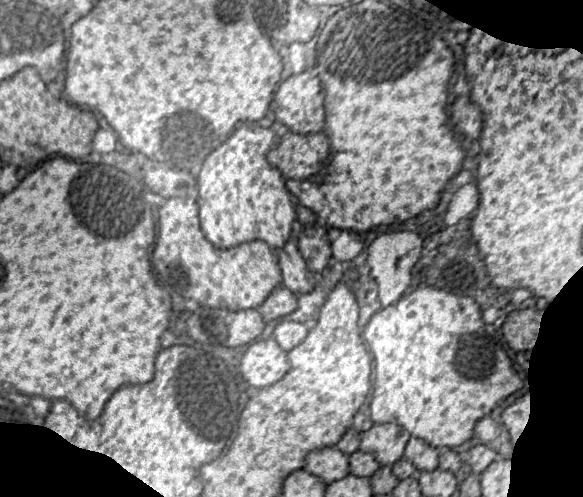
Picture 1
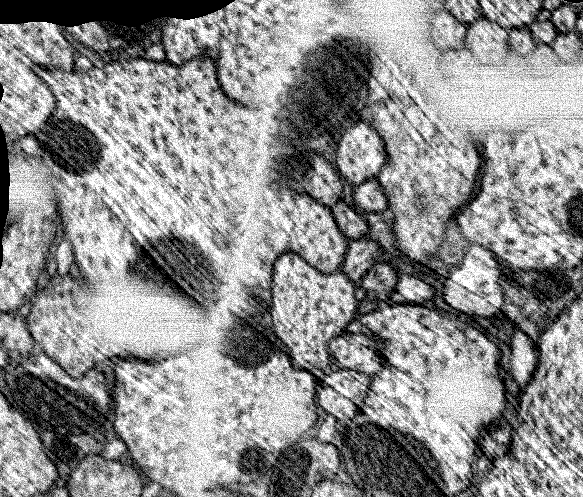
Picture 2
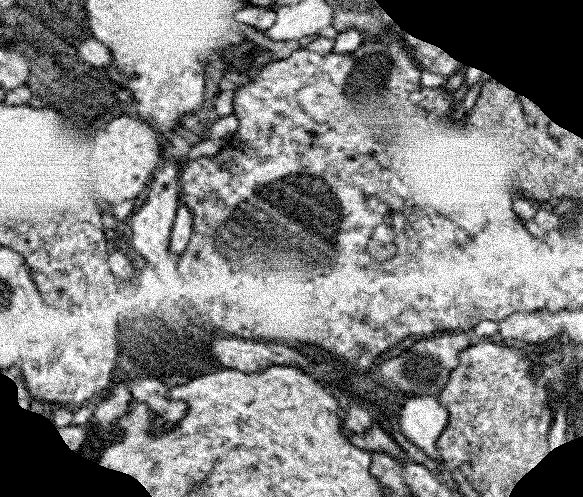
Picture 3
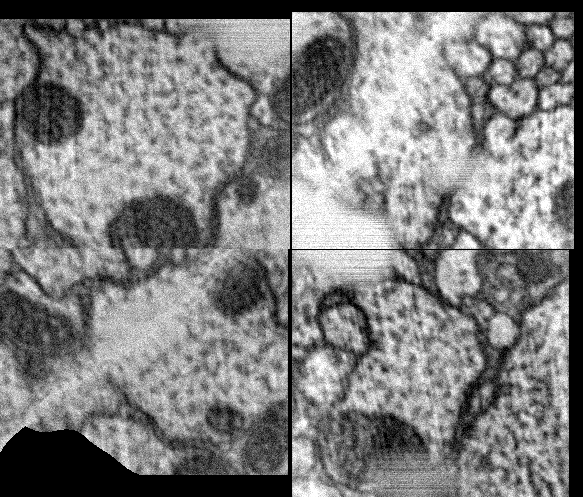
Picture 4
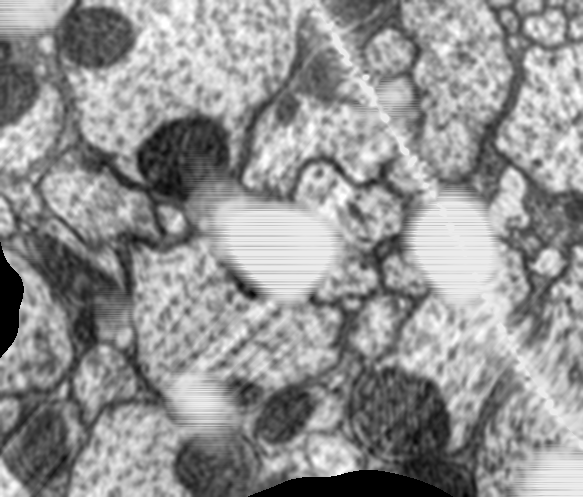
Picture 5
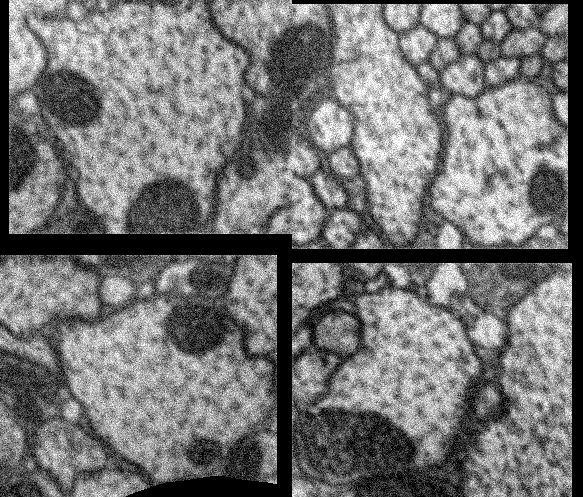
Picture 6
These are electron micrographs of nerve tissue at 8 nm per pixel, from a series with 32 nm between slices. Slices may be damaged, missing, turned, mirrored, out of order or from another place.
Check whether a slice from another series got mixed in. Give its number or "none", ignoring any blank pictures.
3

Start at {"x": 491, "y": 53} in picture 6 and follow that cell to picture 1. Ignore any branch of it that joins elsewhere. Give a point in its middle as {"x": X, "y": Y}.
{"x": 403, "y": 468}

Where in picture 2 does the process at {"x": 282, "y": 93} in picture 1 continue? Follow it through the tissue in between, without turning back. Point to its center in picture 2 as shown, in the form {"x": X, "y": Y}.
{"x": 341, "y": 394}

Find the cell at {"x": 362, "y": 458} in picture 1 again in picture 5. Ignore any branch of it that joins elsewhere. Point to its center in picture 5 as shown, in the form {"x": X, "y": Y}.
{"x": 532, "y": 2}

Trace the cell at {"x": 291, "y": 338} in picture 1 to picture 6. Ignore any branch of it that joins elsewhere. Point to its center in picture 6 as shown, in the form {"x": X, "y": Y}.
{"x": 343, "y": 162}

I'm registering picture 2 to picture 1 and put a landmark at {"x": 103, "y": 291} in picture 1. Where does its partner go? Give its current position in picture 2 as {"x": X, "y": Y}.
{"x": 189, "y": 177}

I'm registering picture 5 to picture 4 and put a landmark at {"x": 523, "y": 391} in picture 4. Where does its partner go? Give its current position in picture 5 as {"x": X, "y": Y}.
{"x": 562, "y": 330}

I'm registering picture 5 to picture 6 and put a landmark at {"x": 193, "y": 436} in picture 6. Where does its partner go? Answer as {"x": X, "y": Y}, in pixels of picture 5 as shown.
{"x": 232, "y": 377}

